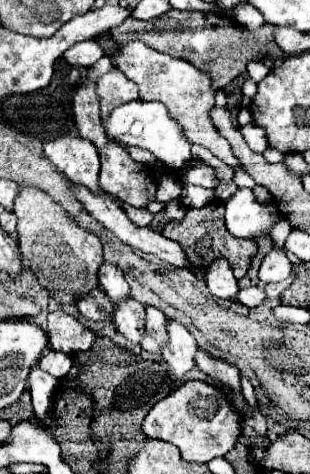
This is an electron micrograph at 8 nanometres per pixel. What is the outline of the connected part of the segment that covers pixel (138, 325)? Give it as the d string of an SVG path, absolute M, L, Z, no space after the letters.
M136 300L122 302L122 306L114 306L114 322L130 344L140 344L146 336L146 312L144 306Z

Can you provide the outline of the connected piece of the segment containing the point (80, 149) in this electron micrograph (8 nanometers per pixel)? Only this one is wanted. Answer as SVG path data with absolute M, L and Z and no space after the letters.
M58 136L44 142L44 154L70 182L86 186L92 194L106 194L98 186L100 160L92 142L80 136Z

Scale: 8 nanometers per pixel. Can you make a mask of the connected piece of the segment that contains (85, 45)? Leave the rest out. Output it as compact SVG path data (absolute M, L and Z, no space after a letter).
M87 40L72 46L64 58L68 64L78 64L78 66L92 66L104 55L104 51L96 40Z

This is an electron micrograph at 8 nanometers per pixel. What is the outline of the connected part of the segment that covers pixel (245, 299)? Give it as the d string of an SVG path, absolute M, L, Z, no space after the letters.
M260 286L240 290L240 294L238 294L238 302L244 304L244 306L248 306L248 308L260 306L260 304L264 304L264 300L266 300L266 290L260 288Z

